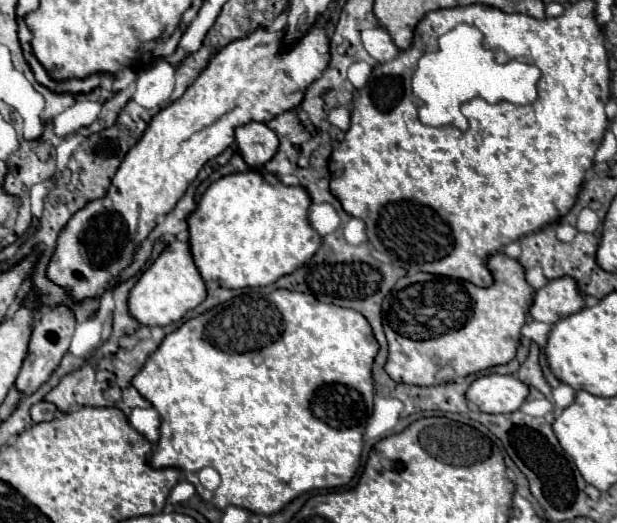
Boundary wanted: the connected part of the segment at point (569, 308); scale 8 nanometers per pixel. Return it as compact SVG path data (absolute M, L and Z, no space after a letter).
M559 277L535 293L529 315L541 323L557 323L559 319L573 315L583 307L585 301L577 281L571 277Z

